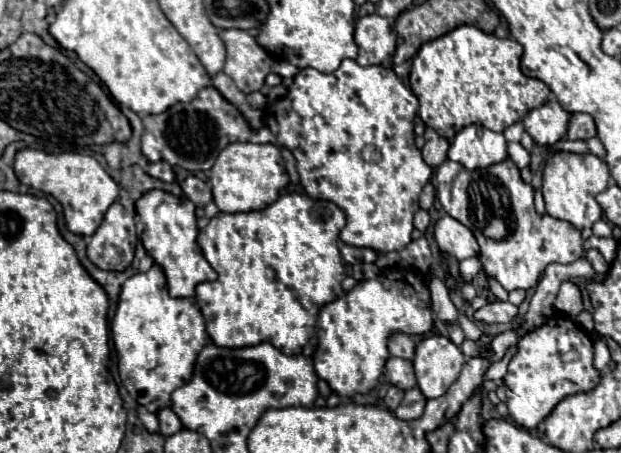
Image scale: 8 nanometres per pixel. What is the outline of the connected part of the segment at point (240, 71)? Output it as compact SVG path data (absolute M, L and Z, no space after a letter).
M239 29L219 31L221 41L227 49L227 59L223 71L237 83L241 93L259 91L265 83L265 77L271 73L271 57L257 41Z

